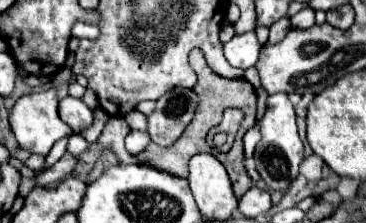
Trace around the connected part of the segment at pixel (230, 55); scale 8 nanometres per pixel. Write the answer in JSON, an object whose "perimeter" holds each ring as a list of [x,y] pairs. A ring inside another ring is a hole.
{"perimeter":[[[255,33],[235,35],[229,43],[225,43],[225,59],[229,65],[239,69],[249,69],[257,63],[257,37]]]}

